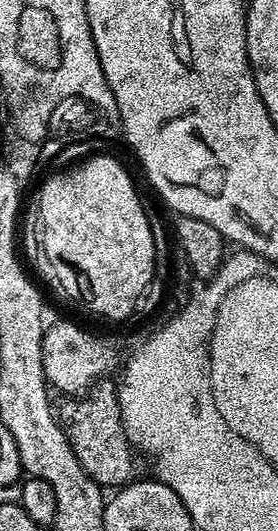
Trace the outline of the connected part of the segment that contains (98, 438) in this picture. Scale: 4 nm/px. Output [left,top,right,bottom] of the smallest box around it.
[59,379,135,487]

